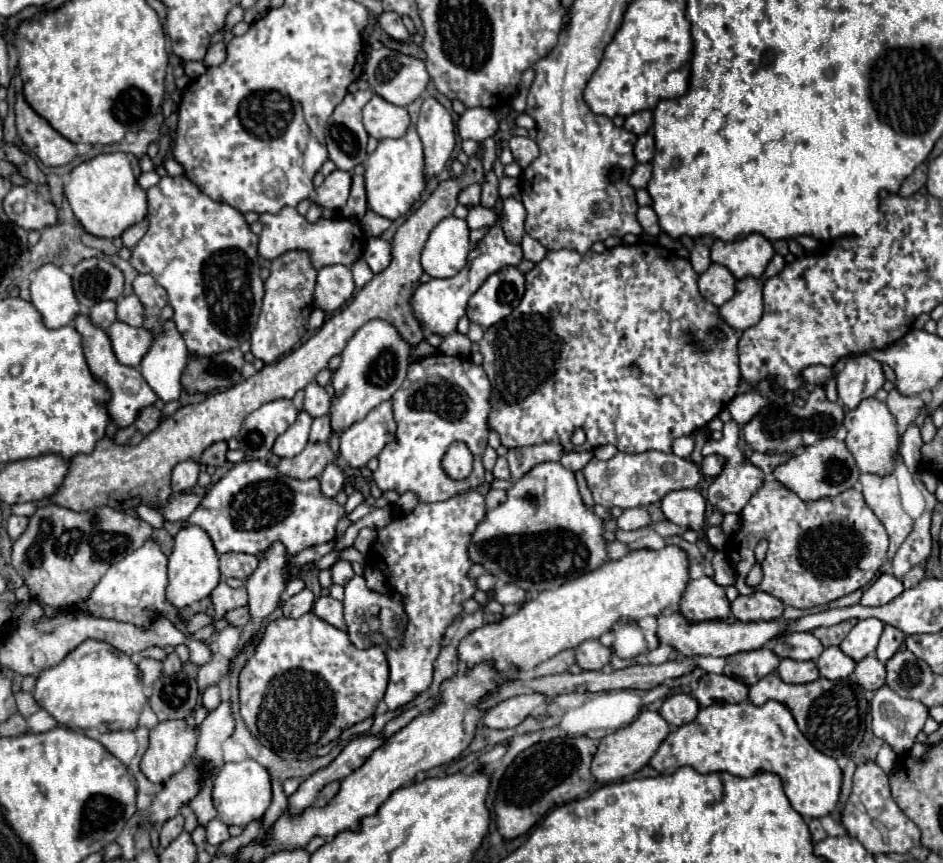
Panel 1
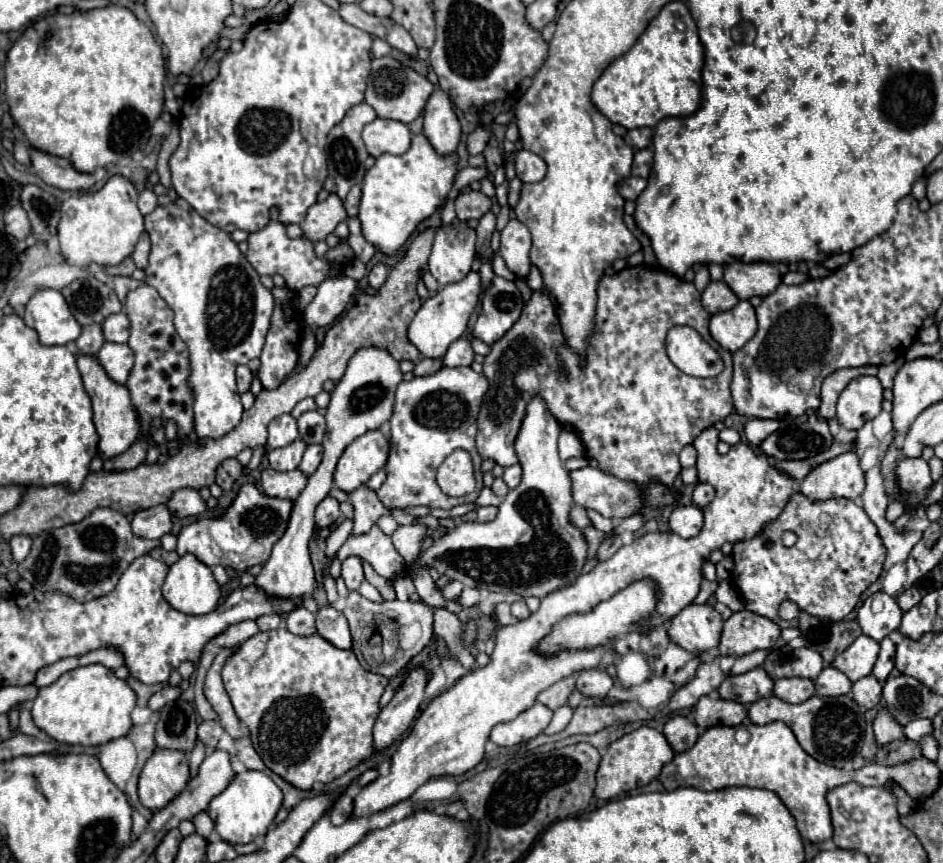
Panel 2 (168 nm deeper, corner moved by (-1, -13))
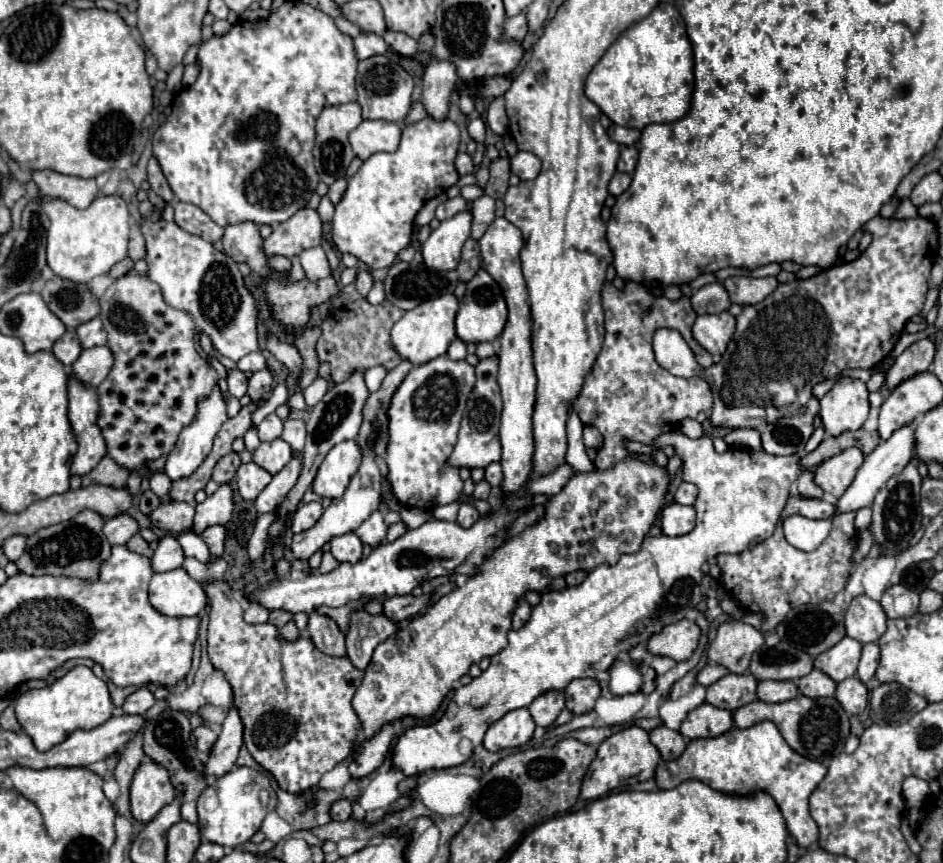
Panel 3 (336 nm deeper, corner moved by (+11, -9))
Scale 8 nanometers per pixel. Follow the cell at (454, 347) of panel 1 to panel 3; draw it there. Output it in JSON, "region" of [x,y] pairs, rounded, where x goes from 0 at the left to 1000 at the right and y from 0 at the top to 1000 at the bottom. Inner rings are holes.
{"region":[[[483,392],[474,406],[474,413],[480,417],[491,417],[495,413],[495,401],[487,392]]]}

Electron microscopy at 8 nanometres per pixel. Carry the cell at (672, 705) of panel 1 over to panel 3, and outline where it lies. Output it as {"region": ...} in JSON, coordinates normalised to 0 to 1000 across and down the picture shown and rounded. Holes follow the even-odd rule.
{"region":[[[699,841],[690,846],[688,853],[692,864],[701,871],[703,881],[718,881],[726,869],[726,855],[720,848],[709,846],[707,841]]]}

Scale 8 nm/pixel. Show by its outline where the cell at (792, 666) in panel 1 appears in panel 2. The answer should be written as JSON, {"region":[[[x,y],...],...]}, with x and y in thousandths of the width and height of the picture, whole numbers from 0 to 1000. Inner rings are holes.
{"region":[[[828,786],[828,788],[822,788],[820,802],[824,809],[832,813],[849,816],[864,804],[864,793],[858,786]]]}

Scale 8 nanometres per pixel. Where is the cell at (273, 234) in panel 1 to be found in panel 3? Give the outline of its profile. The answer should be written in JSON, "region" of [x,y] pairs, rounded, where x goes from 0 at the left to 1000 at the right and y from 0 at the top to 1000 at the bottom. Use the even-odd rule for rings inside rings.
{"region":[[[268,257],[239,262],[239,271],[236,271],[234,280],[236,280],[236,292],[241,297],[245,297],[249,304],[262,304],[270,317],[277,317],[281,306],[290,308],[298,315],[309,311],[306,299],[298,299],[298,297],[283,299],[279,294],[279,287],[277,287],[279,276],[275,273],[273,260],[268,260]]]}

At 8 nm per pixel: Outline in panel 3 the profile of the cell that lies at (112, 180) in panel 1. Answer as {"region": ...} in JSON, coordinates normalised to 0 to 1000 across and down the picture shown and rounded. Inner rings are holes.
{"region":[[[105,227],[90,243],[82,243],[69,232],[52,232],[46,236],[54,262],[50,269],[49,299],[52,311],[69,324],[92,329],[101,320],[111,320],[135,297],[137,246],[126,227]]]}

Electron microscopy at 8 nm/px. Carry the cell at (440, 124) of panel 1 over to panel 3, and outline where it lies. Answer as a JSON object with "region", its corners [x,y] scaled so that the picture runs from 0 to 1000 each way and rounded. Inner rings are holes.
{"region":[[[459,67],[449,86],[449,121],[455,134],[468,139],[474,134],[476,111],[483,104],[485,83],[480,72]]]}

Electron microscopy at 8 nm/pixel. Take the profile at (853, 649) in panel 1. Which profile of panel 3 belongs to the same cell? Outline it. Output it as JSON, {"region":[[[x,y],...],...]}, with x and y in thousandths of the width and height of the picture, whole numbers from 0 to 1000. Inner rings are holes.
{"region":[[[896,737],[881,753],[869,758],[864,762],[864,774],[877,781],[885,790],[894,790],[896,786],[907,783],[909,769],[913,762],[913,746],[900,737]]]}

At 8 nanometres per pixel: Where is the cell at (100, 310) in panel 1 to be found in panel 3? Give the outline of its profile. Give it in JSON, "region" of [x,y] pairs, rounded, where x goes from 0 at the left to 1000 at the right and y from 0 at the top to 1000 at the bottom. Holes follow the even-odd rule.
{"region":[[[71,382],[60,396],[58,396],[58,401],[56,401],[56,413],[69,424],[69,426],[73,426],[82,415],[84,415],[84,410],[86,410],[86,399],[84,399],[84,394],[82,394],[82,387],[77,385],[77,382]]]}

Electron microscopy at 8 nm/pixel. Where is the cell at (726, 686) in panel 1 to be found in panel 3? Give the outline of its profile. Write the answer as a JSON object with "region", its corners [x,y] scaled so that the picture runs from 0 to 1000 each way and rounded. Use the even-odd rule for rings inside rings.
{"region":[[[743,816],[741,820],[733,823],[722,839],[720,848],[731,855],[758,855],[777,844],[777,830],[771,823],[758,820],[754,816]]]}

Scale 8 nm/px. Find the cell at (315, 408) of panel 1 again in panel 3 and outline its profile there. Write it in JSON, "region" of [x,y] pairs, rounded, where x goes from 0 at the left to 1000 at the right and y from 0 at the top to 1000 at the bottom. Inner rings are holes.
{"region":[[[302,487],[298,508],[315,524],[321,524],[323,517],[323,489],[321,487]]]}

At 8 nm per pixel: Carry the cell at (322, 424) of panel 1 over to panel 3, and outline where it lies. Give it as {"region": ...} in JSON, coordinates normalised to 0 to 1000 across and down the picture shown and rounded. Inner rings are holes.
{"region":[[[309,531],[309,535],[290,552],[290,556],[281,563],[281,568],[270,577],[270,589],[275,596],[292,593],[294,586],[302,579],[306,568],[313,563],[319,547],[319,535],[315,531]]]}

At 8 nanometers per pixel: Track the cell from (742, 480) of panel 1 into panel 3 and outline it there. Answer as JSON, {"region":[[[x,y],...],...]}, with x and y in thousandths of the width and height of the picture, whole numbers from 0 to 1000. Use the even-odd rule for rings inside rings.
{"region":[[[716,498],[709,503],[699,503],[692,510],[692,517],[714,517],[724,533],[724,556],[741,565],[737,582],[739,610],[731,619],[718,623],[686,621],[676,642],[661,642],[652,656],[633,656],[622,665],[616,679],[599,681],[597,686],[584,684],[574,688],[574,698],[565,705],[561,721],[552,730],[540,732],[538,751],[521,762],[521,772],[508,786],[502,786],[499,793],[483,800],[468,834],[432,844],[429,851],[421,857],[417,864],[417,885],[419,890],[427,892],[429,899],[491,885],[502,874],[502,867],[512,860],[514,846],[533,832],[540,823],[559,820],[569,806],[578,802],[597,802],[599,795],[610,786],[633,786],[633,781],[646,776],[648,769],[661,760],[661,756],[667,756],[676,746],[684,746],[705,725],[729,716],[729,707],[739,705],[745,693],[743,654],[748,654],[754,644],[784,642],[815,623],[835,584],[839,561],[849,549],[847,526],[818,528],[811,526],[811,521],[771,521],[769,526],[762,526],[758,524],[754,508],[733,510]]]}

